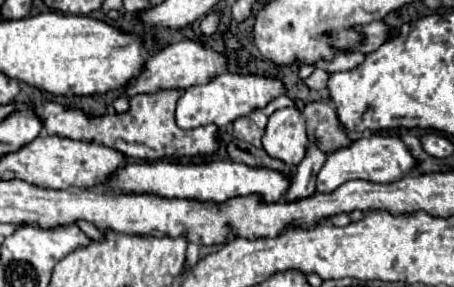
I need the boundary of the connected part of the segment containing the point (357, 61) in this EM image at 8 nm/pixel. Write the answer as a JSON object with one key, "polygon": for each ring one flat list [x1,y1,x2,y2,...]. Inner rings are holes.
{"polygon":[[359,51,359,53,353,53,353,55,339,55,331,63,319,61,317,67,325,69,325,71,331,71,331,73,337,73,337,71,353,71,353,69,357,69,363,63,363,59,365,59,365,53]]}

